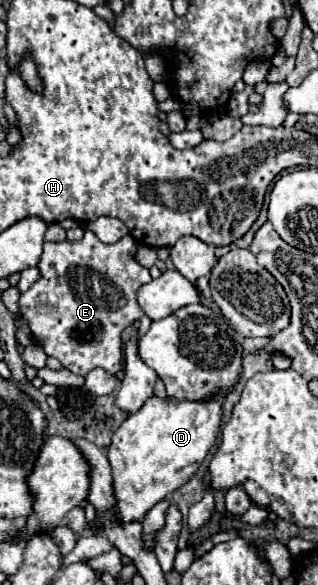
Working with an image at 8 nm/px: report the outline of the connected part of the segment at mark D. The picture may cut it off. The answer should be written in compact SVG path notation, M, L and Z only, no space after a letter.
M216 392L214 396L210 396L210 400L174 400L174 398L158 398L154 394L146 400L146 404L142 404L138 412L130 414L122 422L122 426L114 432L112 444L108 448L108 460L114 476L114 496L118 502L116 516L120 522L142 520L142 516L154 504L158 504L158 500L164 500L194 476L194 472L200 468L210 448L216 444L222 420L222 404L224 404L224 392Z

